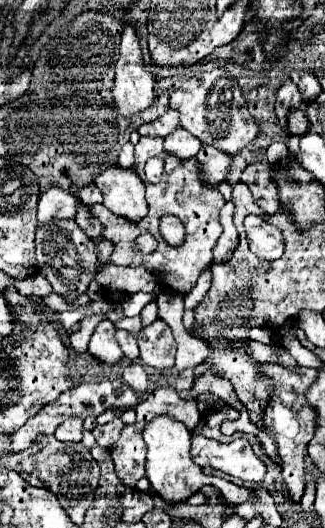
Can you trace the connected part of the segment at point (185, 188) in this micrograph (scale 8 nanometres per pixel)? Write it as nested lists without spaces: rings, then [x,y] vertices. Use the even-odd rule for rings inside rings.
[[[141,138],[134,146],[134,157],[134,163],[146,163],[151,157],[165,160],[163,178],[159,184],[151,184],[143,179],[149,214],[141,222],[129,222],[127,218],[121,218],[111,210],[107,210],[103,204],[91,204],[89,210],[93,210],[93,220],[101,224],[101,234],[105,234],[107,240],[115,240],[117,244],[121,240],[129,244],[139,234],[151,232],[159,240],[159,250],[155,252],[153,258],[145,258],[143,266],[155,276],[161,288],[179,294],[189,294],[191,288],[197,284],[197,278],[203,274],[203,270],[207,270],[213,262],[211,250],[217,238],[221,236],[219,210],[225,204],[225,198],[215,186],[205,186],[205,182],[201,182],[201,166],[197,166],[197,158],[189,158],[187,162],[181,162],[181,158],[173,158],[173,154],[165,154],[161,138]],[[165,214],[175,214],[185,226],[185,240],[179,246],[167,244],[159,232],[159,222]]]

